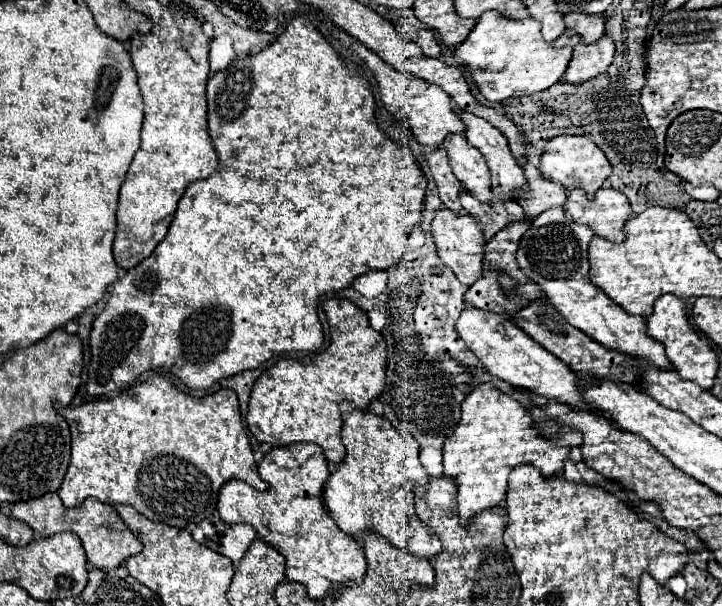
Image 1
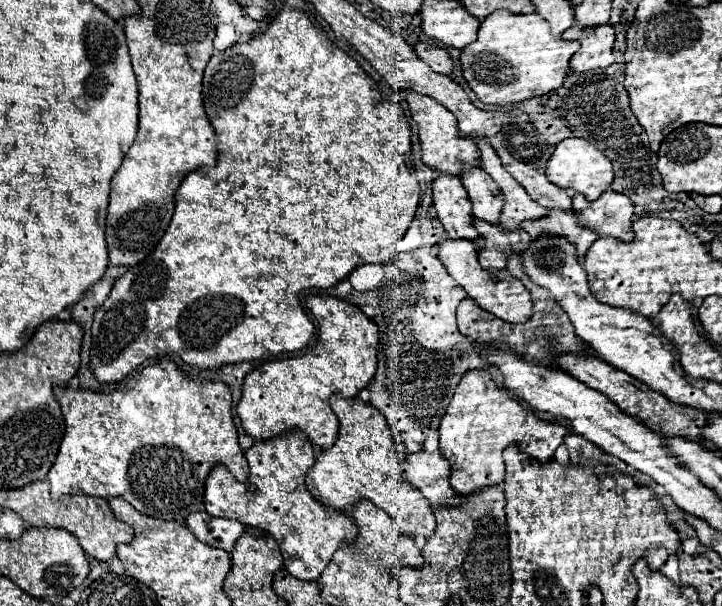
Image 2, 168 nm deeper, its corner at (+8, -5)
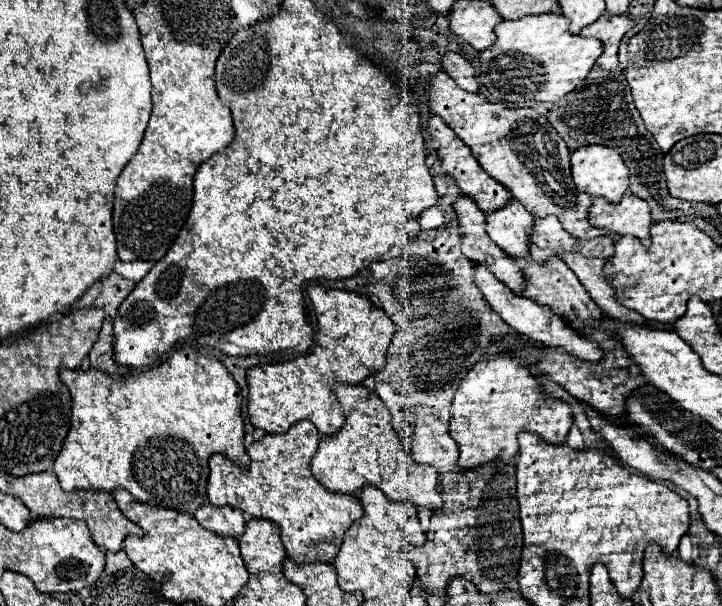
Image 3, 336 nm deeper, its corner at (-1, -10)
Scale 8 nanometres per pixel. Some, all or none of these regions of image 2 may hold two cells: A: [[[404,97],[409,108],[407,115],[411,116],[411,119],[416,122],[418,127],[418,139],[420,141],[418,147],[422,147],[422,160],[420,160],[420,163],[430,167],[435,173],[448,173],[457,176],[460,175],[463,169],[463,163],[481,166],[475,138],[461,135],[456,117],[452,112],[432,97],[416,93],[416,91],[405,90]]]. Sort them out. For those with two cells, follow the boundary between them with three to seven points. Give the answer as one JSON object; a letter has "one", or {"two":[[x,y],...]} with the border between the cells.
{"A":"one"}

